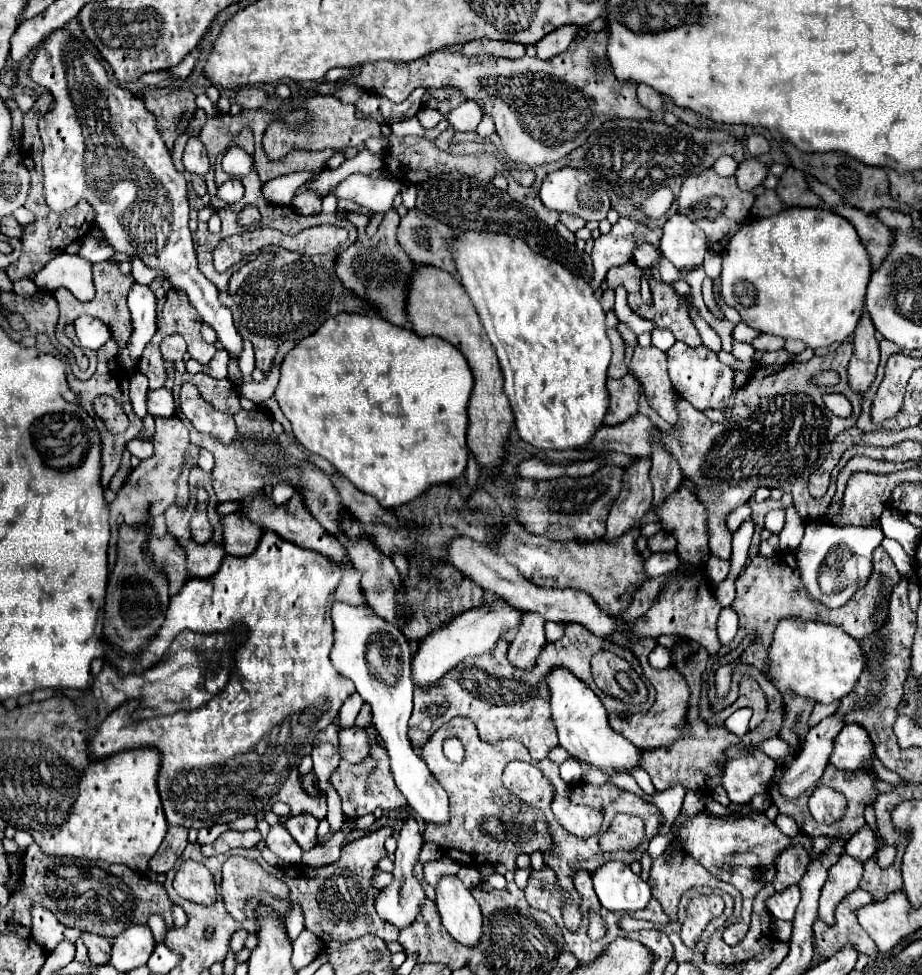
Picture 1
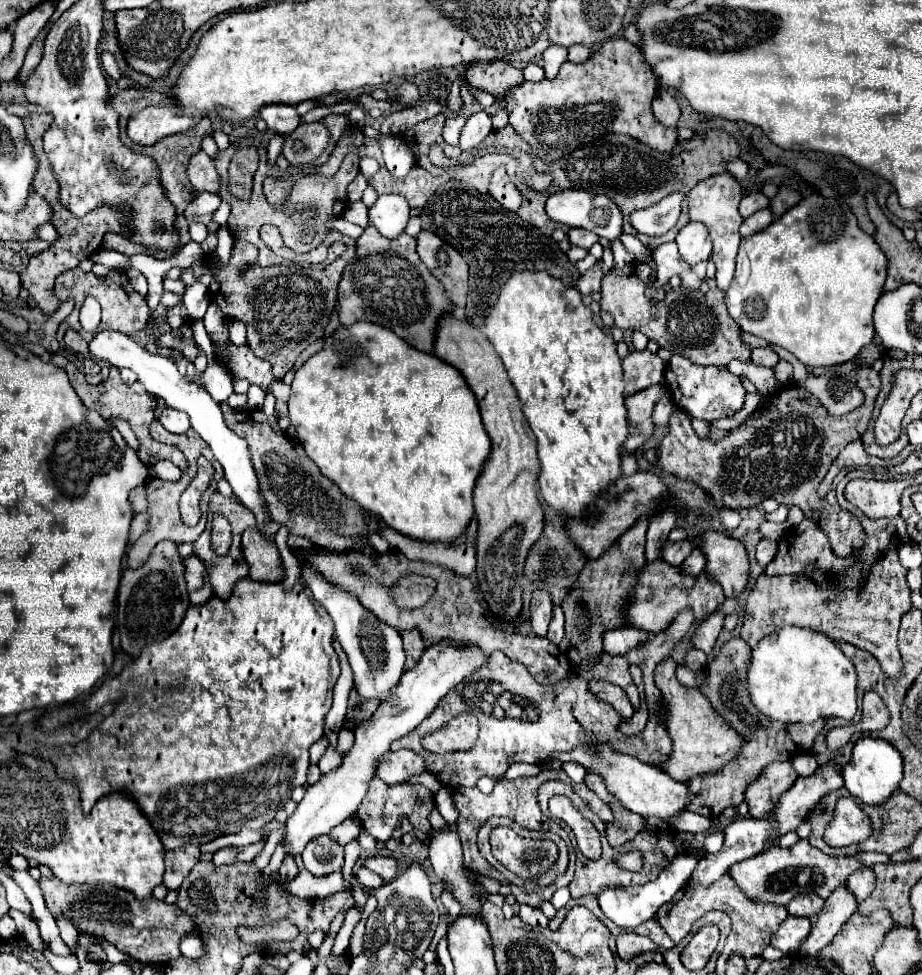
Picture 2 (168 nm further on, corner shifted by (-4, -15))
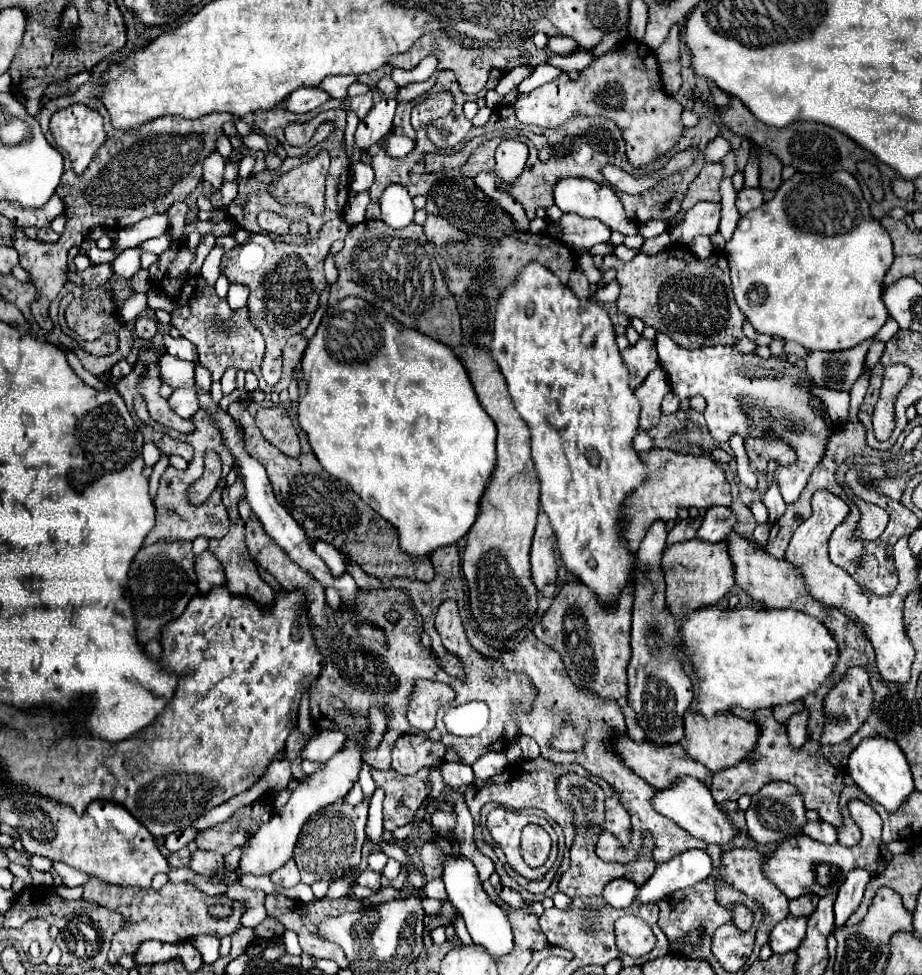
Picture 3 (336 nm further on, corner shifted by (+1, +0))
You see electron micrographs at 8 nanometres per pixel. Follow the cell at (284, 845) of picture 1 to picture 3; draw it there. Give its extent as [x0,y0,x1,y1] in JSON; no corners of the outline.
[270,861,300,887]

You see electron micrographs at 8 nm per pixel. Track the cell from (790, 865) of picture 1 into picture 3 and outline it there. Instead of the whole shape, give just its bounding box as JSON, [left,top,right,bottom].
[790,895,818,917]

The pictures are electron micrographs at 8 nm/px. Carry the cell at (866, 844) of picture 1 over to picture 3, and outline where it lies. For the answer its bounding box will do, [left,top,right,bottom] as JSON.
[834,869,870,927]

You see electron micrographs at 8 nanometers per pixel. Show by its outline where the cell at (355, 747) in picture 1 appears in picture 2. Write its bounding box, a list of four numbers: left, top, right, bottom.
[375,750,425,784]

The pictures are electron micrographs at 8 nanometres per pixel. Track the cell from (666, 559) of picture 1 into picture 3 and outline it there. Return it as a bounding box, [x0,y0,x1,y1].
[698,505,738,543]

